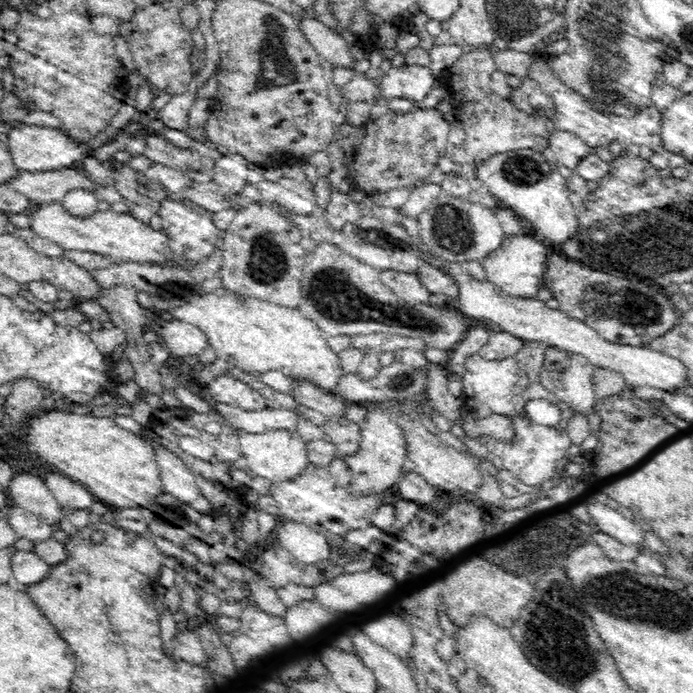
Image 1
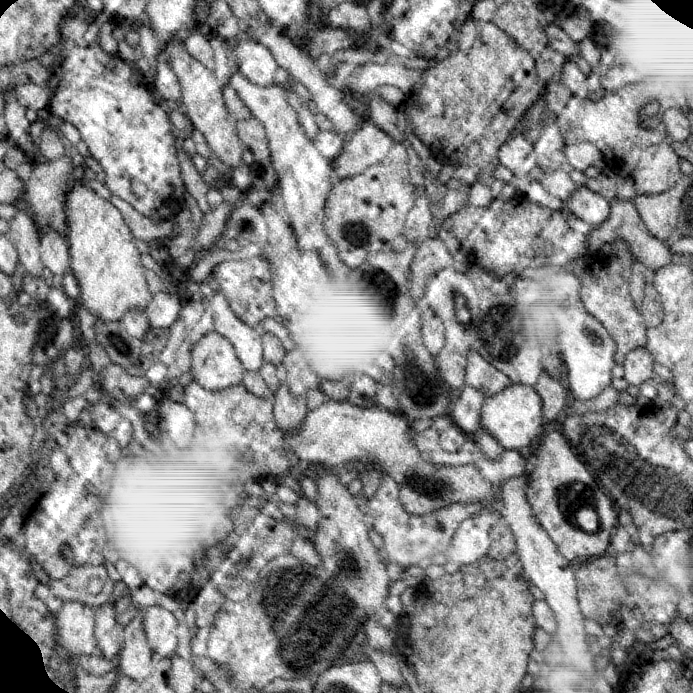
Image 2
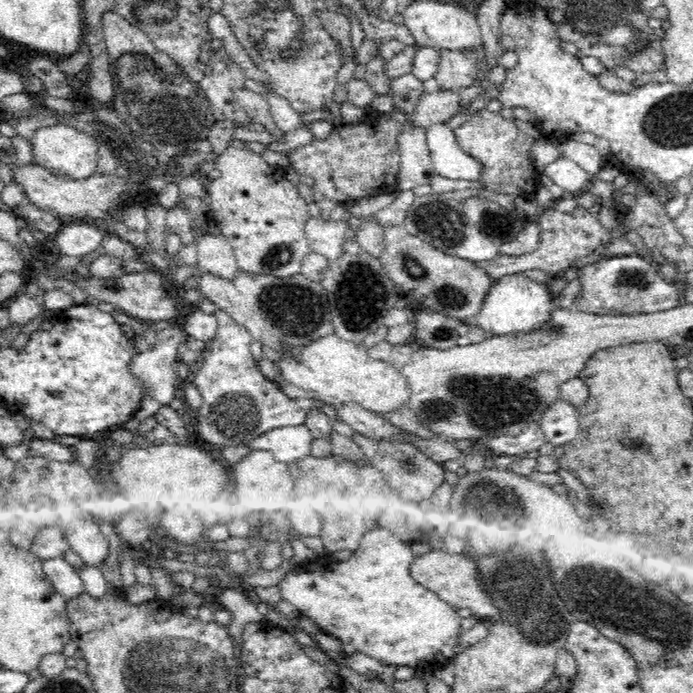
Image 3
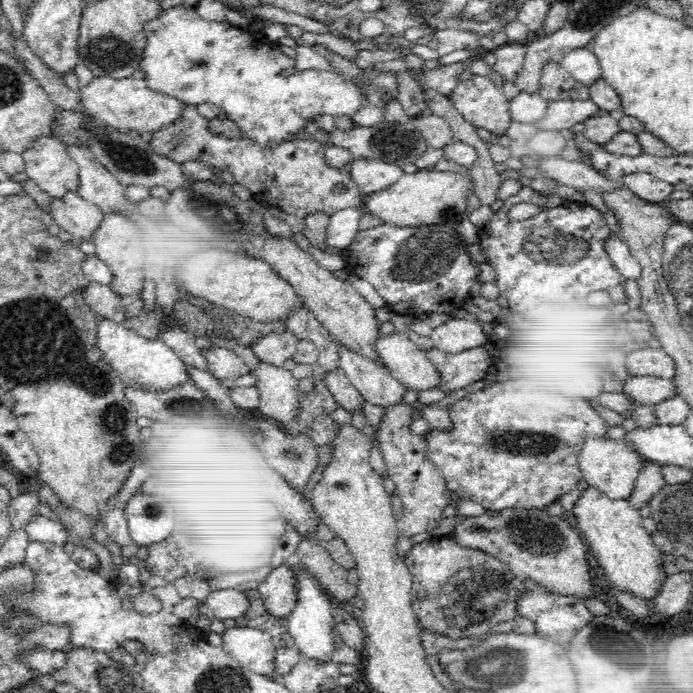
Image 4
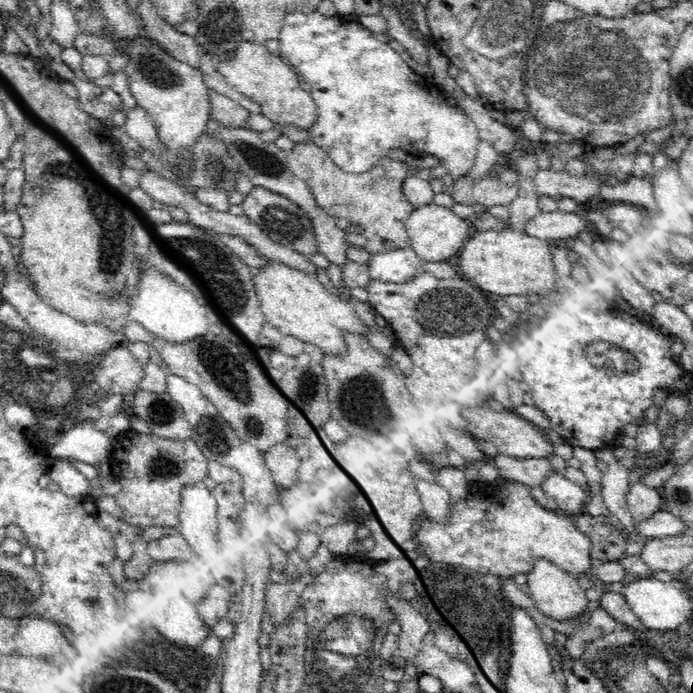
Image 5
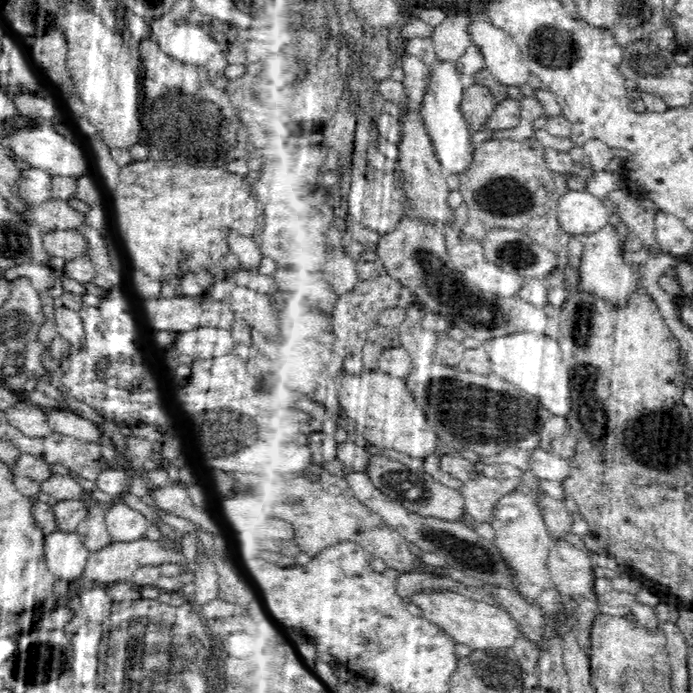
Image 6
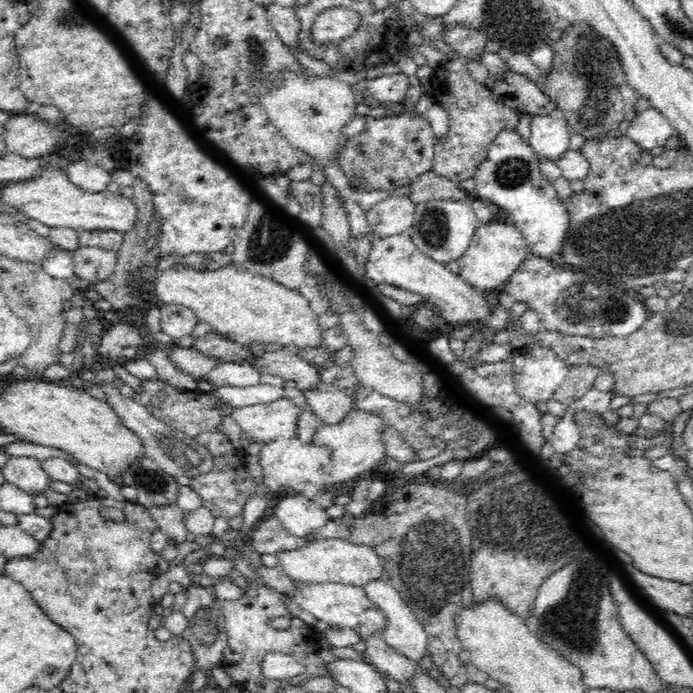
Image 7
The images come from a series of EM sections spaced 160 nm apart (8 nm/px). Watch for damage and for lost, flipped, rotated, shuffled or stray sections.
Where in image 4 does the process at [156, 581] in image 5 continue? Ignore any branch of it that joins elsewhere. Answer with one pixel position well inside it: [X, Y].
[278, 593]

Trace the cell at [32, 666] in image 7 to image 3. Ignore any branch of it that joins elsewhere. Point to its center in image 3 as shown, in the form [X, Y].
[4, 607]

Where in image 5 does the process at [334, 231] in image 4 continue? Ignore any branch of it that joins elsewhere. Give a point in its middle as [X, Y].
[396, 265]

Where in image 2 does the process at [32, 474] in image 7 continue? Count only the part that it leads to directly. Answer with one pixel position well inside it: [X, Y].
[23, 235]

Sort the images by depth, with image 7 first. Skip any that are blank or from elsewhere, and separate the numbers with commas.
7, 1, 2, 3, 5, 6, 4

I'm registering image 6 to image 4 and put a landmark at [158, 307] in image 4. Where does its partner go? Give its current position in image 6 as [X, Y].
[506, 430]

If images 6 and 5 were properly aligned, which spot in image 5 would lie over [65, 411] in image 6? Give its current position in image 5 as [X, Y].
[663, 322]

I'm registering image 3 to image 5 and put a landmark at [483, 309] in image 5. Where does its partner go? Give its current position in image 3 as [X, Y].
[203, 429]

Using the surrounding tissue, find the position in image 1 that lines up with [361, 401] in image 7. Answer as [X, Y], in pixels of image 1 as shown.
[360, 425]

